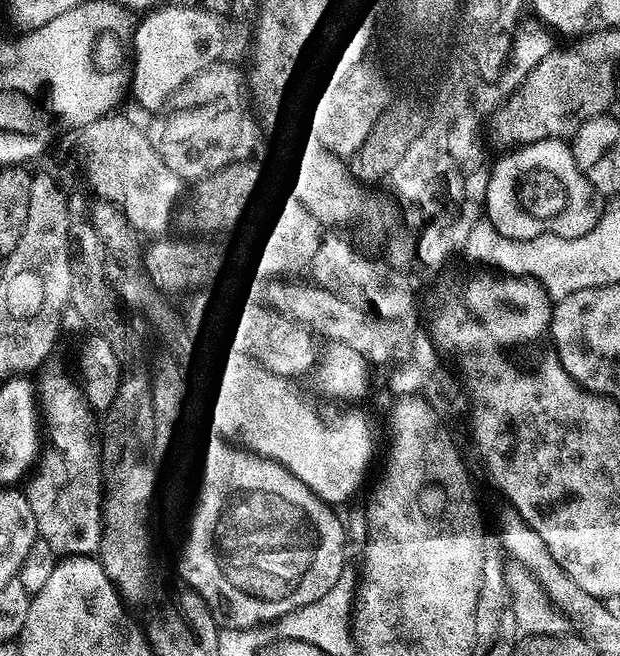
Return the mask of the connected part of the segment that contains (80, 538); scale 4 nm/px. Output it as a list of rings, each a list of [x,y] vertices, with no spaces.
[[[48,376],[44,381],[39,381],[38,398],[42,403],[42,412],[46,417],[46,424],[51,427],[52,442],[57,450],[51,452],[42,468],[40,478],[34,479],[26,495],[30,508],[35,514],[37,535],[49,543],[57,556],[87,557],[99,553],[105,538],[104,509],[105,485],[102,471],[102,458],[98,444],[92,440],[94,422],[93,409],[83,397],[81,389],[74,387],[62,376]]]

